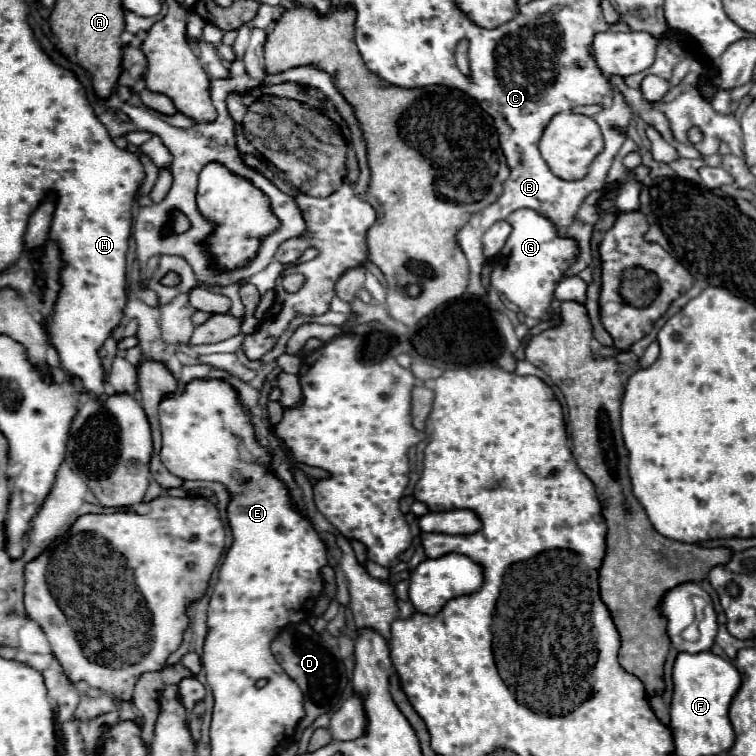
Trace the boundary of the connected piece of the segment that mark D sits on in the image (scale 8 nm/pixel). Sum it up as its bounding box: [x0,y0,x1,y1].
[271,622,341,728]

